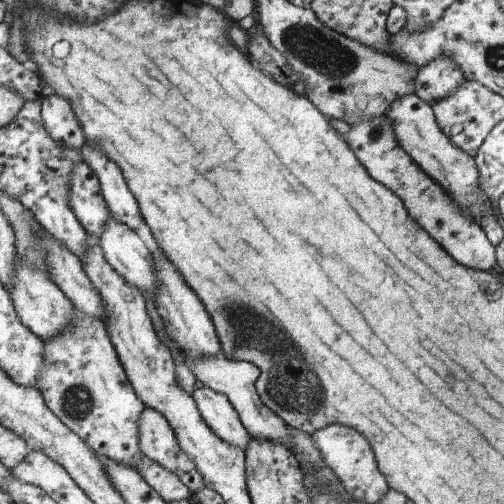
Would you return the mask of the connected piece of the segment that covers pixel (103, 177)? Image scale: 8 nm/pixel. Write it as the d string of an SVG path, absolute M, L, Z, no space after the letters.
M88 142L82 146L80 158L98 174L103 198L111 210L111 218L116 218L120 224L126 224L133 231L138 230L145 221L116 162L92 148Z

